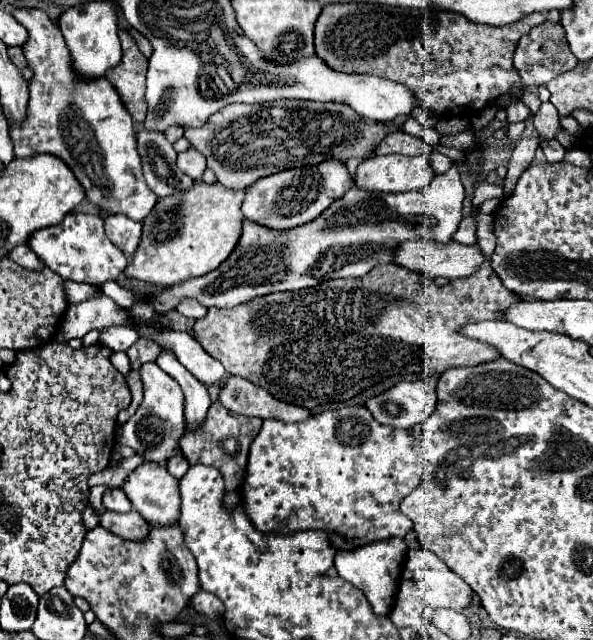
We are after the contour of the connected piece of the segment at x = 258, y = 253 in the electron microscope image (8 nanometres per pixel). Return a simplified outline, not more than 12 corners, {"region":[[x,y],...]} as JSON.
{"region":[[456,166],[422,190],[354,182],[292,230],[244,220],[228,260],[152,296],[232,308],[358,278],[402,240],[450,240]]}

